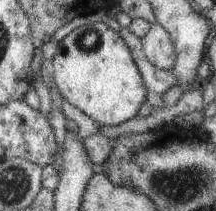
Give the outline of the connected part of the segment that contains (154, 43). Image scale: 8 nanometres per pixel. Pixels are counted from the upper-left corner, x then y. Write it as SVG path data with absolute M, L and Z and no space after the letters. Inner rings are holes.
M154 22L141 37L145 58L159 70L169 70L175 62L175 51L169 33Z

